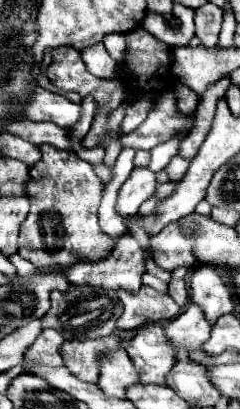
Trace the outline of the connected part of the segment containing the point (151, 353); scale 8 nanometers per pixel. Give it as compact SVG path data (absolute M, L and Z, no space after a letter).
M145 325L137 335L127 343L127 353L139 373L143 385L167 385L165 375L173 369L177 357L167 341L161 325Z

